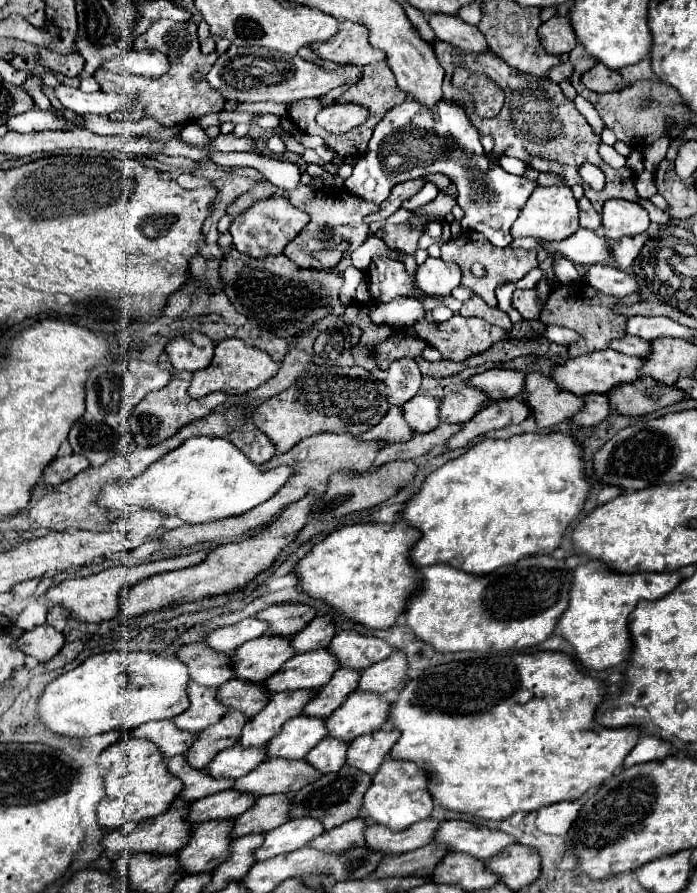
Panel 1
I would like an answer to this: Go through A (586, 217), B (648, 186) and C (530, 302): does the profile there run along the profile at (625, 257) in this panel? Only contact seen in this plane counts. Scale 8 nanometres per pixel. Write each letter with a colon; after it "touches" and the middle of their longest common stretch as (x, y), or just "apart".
A: apart
B: apart
C: apart

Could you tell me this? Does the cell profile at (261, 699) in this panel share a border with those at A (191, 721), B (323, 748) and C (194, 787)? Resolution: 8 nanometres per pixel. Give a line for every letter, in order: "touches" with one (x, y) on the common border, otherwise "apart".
A: touches (220, 701)
B: apart
C: apart

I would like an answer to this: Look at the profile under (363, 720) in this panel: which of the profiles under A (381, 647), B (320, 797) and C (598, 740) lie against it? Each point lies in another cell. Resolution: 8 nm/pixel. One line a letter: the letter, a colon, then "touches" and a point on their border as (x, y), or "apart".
A: apart
B: apart
C: touches (389, 714)

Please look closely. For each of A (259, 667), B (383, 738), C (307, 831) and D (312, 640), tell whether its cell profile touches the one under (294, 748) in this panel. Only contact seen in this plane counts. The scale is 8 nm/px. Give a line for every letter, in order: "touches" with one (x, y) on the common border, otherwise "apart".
A: apart
B: apart
C: apart
D: apart

